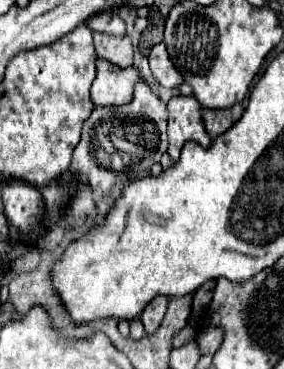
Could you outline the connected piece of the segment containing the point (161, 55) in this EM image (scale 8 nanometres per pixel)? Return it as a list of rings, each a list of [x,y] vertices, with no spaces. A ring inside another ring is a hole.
[[[158,43],[152,47],[150,55],[148,55],[148,61],[150,61],[150,69],[152,69],[152,75],[154,79],[162,85],[162,87],[168,87],[168,89],[174,89],[182,83],[182,75],[176,71],[176,67],[172,65],[168,53],[166,53],[166,47],[164,43]]]

